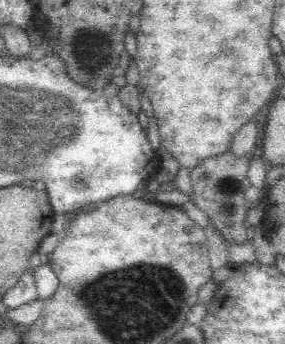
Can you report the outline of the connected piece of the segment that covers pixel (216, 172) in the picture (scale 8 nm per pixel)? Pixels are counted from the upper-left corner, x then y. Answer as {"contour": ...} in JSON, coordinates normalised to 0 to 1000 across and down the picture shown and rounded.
{"contour":[[[807,433],[796,442],[730,456],[667,491],[674,570],[681,587],[733,631],[740,654],[789,695],[793,706],[849,706],[877,695],[877,660],[863,648],[874,587],[856,576],[856,558],[881,544],[870,520],[870,480],[881,448],[821,453]]]}

